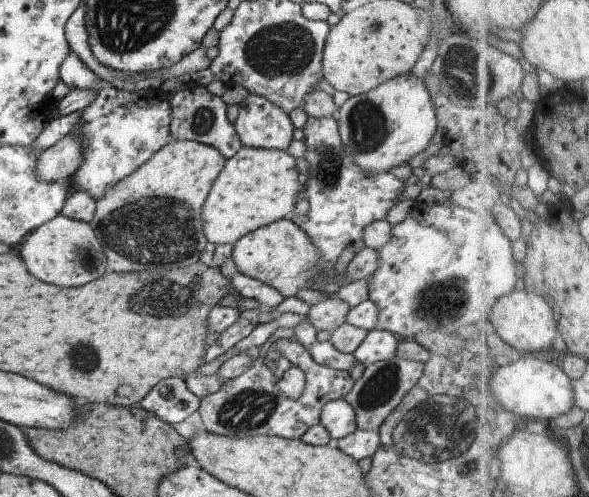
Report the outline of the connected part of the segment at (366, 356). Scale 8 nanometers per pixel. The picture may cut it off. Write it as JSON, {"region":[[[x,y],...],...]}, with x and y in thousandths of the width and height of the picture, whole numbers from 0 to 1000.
{"region":[[[643,662],[625,666],[618,686],[608,696],[599,716],[618,738],[659,726],[672,716],[677,688],[679,684],[669,672],[657,666]]]}

